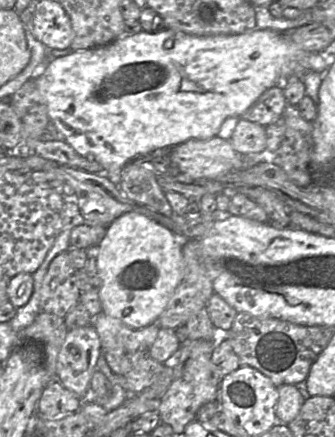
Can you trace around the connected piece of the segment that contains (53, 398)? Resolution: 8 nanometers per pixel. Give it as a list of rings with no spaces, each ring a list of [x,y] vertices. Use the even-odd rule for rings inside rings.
[[[52,380],[43,390],[37,411],[44,419],[58,419],[73,414],[81,406],[81,399],[66,389],[58,380]]]

